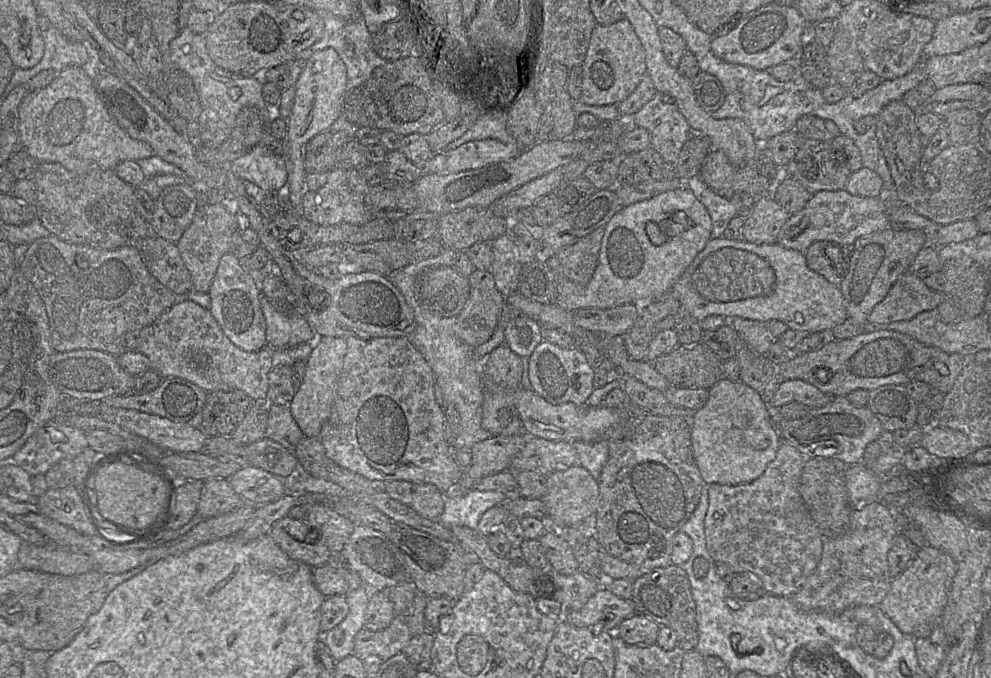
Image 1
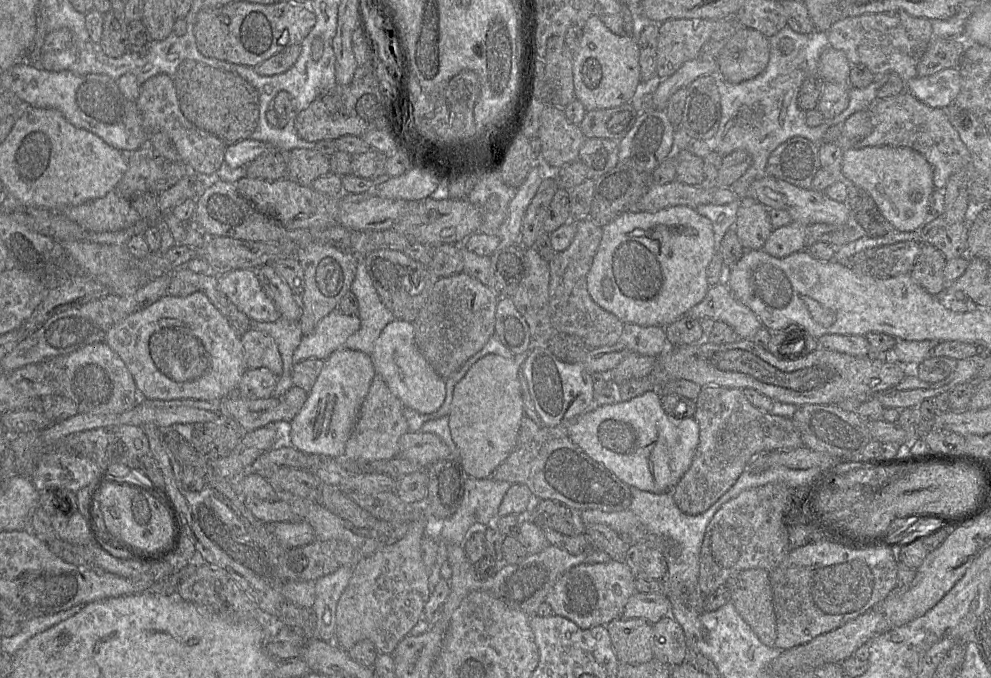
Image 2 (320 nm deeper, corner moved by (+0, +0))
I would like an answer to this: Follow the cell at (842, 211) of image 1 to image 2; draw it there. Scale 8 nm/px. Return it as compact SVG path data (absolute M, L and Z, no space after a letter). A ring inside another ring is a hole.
M793 222L788 226L773 230L763 250L778 259L783 259L805 250L806 229L807 226Z

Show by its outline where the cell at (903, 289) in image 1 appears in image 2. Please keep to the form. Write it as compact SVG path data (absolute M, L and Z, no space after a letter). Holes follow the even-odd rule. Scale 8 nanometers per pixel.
M922 244L921 252L910 275L912 279L932 296L941 295L946 288L944 268L946 258L931 244Z

